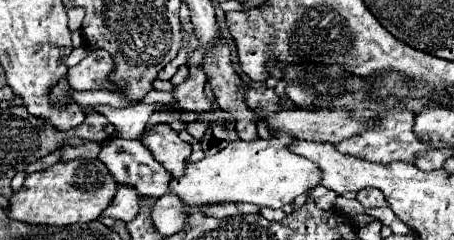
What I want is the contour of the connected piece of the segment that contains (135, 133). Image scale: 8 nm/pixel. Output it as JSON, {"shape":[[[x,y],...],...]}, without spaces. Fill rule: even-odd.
{"shape":[[[135,104],[127,108],[113,108],[113,106],[87,106],[81,108],[87,112],[99,112],[107,116],[107,120],[117,128],[117,134],[125,140],[135,140],[147,128],[149,116],[155,112],[155,104]]]}

